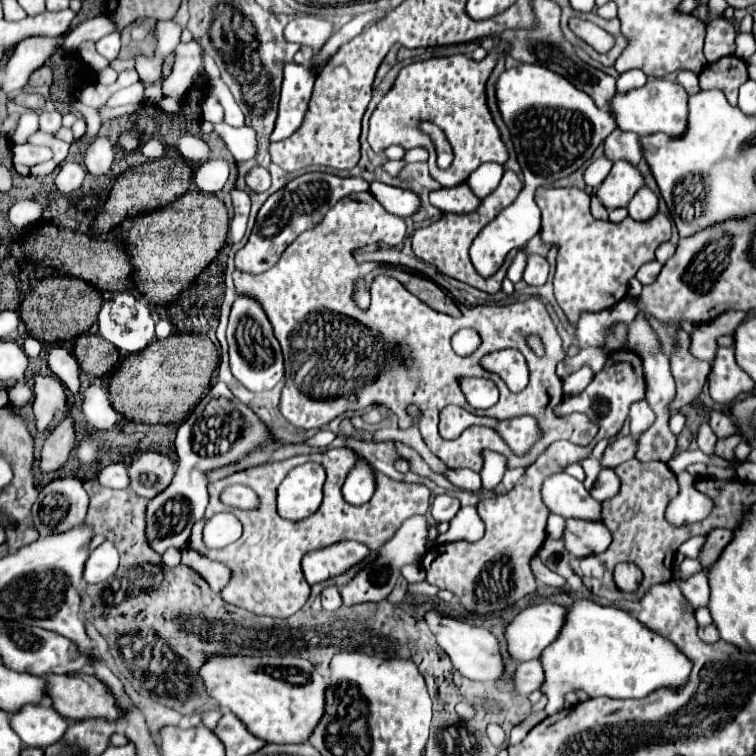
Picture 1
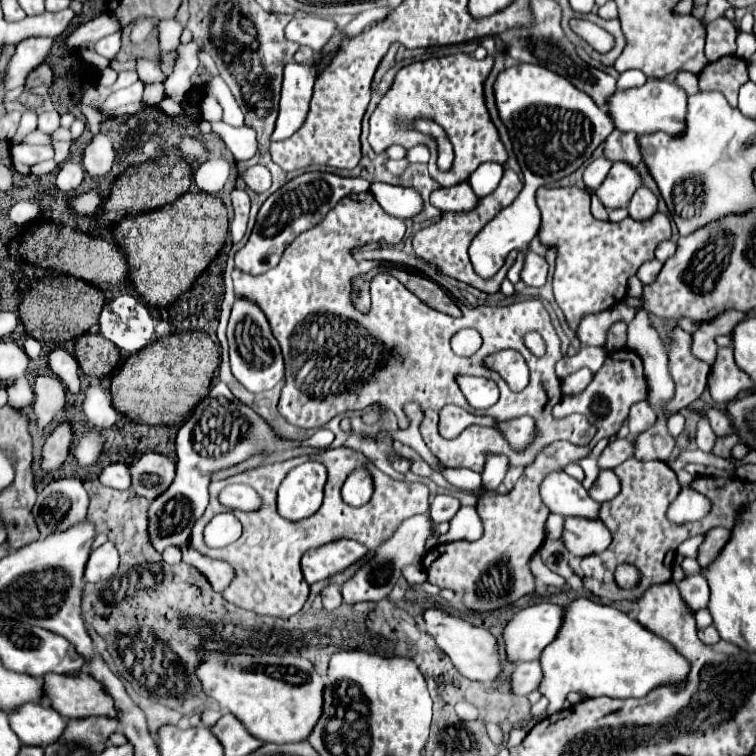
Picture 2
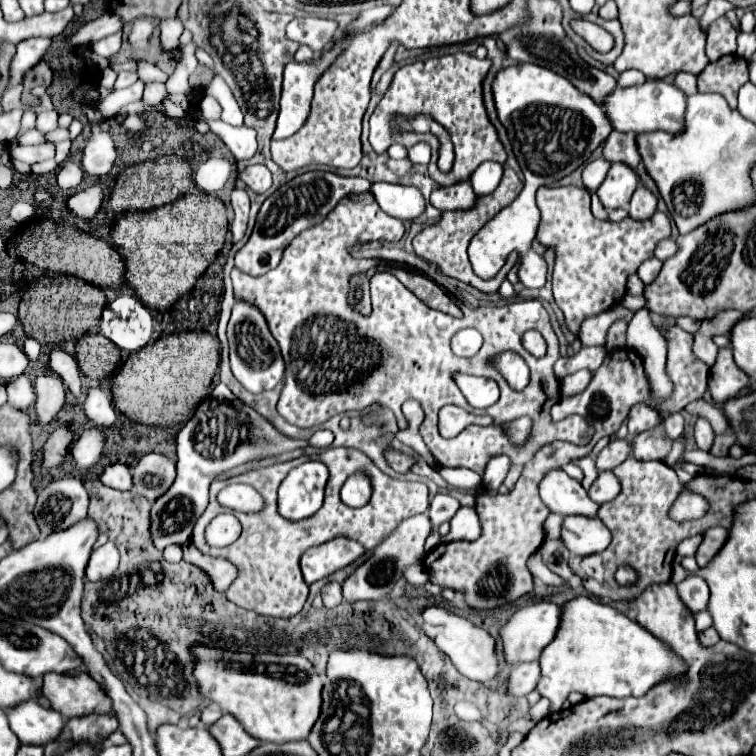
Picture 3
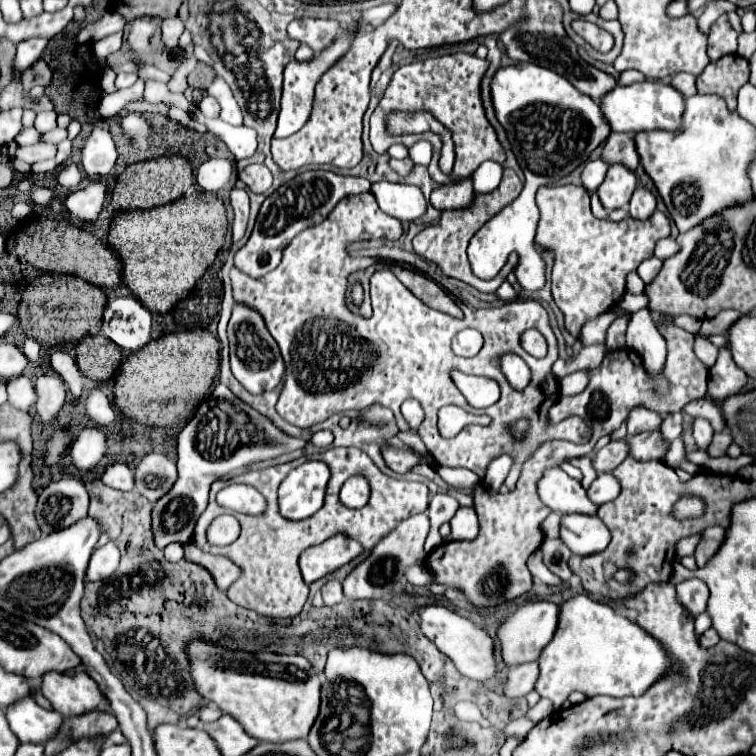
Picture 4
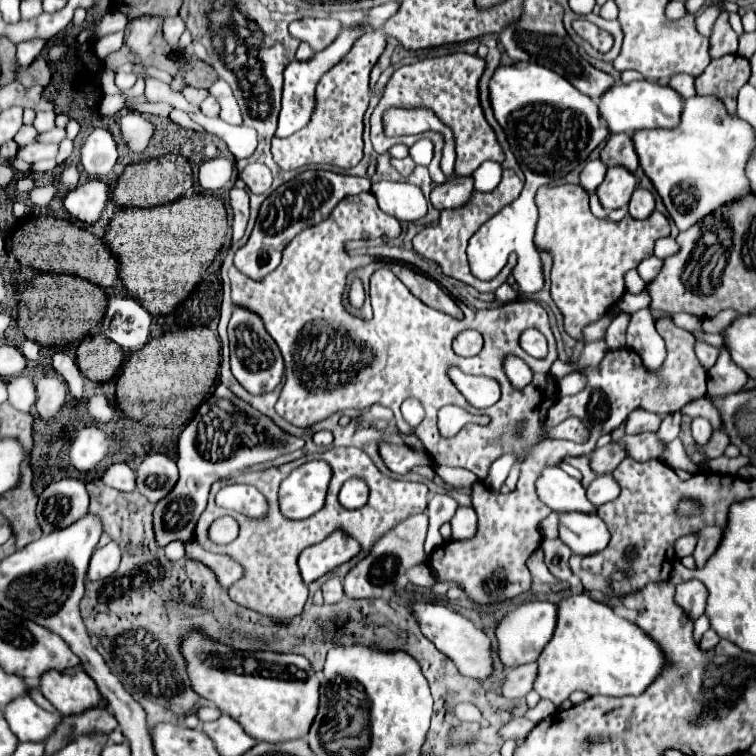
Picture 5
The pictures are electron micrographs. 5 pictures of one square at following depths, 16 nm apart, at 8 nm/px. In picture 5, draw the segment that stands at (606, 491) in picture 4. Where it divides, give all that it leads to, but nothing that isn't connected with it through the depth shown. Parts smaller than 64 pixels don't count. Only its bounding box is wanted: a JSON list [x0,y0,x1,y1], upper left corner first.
[586,474,620,508]

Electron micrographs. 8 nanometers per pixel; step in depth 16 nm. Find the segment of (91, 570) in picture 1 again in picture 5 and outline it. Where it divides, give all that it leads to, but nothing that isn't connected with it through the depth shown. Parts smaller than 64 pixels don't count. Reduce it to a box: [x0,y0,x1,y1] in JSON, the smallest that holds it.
[88,542,122,580]

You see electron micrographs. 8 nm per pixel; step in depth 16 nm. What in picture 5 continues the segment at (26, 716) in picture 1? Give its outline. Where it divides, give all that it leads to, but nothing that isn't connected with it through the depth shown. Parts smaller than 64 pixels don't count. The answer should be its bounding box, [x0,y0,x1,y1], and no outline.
[2,696,62,742]

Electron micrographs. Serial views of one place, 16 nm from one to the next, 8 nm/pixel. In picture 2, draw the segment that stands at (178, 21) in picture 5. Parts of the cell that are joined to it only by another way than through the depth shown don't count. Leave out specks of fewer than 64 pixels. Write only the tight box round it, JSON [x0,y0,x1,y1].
[158,20,184,54]

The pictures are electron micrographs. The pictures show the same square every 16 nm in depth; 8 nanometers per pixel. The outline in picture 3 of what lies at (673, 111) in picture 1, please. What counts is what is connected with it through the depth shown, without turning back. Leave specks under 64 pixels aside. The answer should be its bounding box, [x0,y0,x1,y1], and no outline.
[602,80,686,132]

